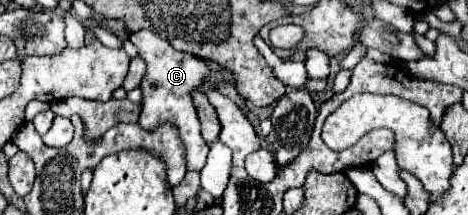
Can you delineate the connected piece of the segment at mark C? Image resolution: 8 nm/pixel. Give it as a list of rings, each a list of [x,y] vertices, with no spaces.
[[[148,30],[132,32],[128,36],[128,40],[138,48],[138,56],[146,62],[146,74],[140,84],[142,112],[140,112],[138,124],[142,128],[154,128],[154,124],[160,124],[160,122],[168,122],[168,120],[174,122],[180,128],[180,136],[186,146],[188,170],[202,170],[210,148],[201,136],[200,120],[198,120],[196,108],[192,104],[192,92],[204,90],[206,80],[212,76],[210,66],[202,58],[174,50],[166,40],[158,38],[154,32],[148,32]]]

